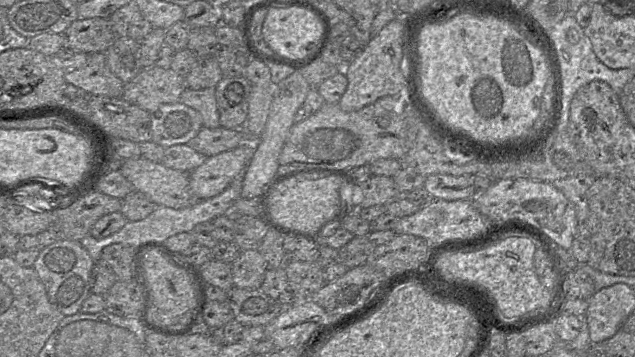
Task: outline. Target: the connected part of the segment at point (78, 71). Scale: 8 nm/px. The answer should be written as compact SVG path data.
M104 52L88 53L86 62L79 68L67 70L64 79L87 95L122 96L124 83L110 70Z

